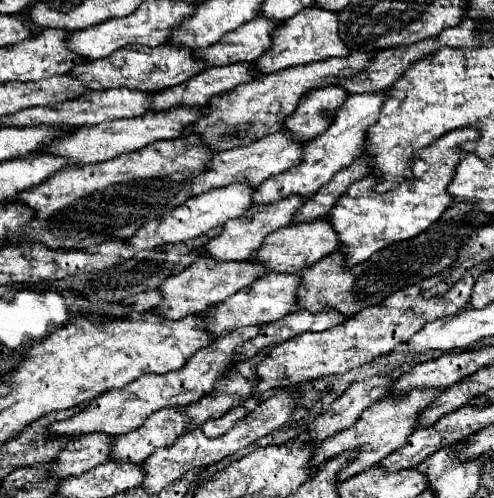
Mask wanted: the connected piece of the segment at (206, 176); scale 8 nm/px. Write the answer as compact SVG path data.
M280 130L276 134L268 134L268 136L252 142L250 146L232 148L232 150L218 152L216 156L212 156L212 168L208 168L208 172L202 172L196 178L196 184L192 184L192 196L198 196L212 188L222 188L222 186L228 186L234 182L250 182L250 184L258 186L268 176L274 176L292 166L298 166L300 158L302 158L302 142L296 142L290 136L290 132Z

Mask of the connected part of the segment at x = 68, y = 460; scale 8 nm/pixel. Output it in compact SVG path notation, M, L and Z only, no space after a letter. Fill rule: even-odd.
M84 434L70 438L70 442L60 450L60 456L52 462L52 472L60 478L80 476L90 468L110 460L108 452L114 436L108 434Z

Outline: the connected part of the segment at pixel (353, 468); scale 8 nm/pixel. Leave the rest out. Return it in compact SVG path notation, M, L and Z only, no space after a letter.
M428 388L428 390L412 390L408 396L402 396L400 400L394 398L382 398L378 402L374 402L370 408L366 408L362 412L362 416L358 418L358 422L334 436L330 436L328 440L320 442L320 448L316 448L316 464L324 464L324 460L330 460L346 450L356 450L356 456L352 458L352 462L348 462L336 476L338 482L344 482L350 476L360 474L362 470L368 470L372 466L376 466L382 458L386 458L390 452L398 450L406 438L414 432L416 420L420 416L420 412L426 408L426 404L430 404L434 398L438 398L442 392L442 388Z

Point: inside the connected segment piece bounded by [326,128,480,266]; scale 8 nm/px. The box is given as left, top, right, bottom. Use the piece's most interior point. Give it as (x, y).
(366, 221)

